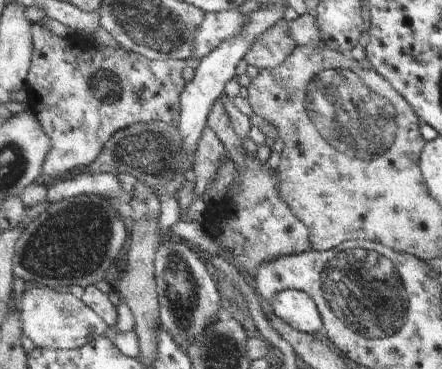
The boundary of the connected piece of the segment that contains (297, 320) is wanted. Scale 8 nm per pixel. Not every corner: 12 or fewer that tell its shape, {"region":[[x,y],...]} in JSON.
{"region":[[282,291],[270,307],[297,331],[325,328],[321,312],[305,292]]}

